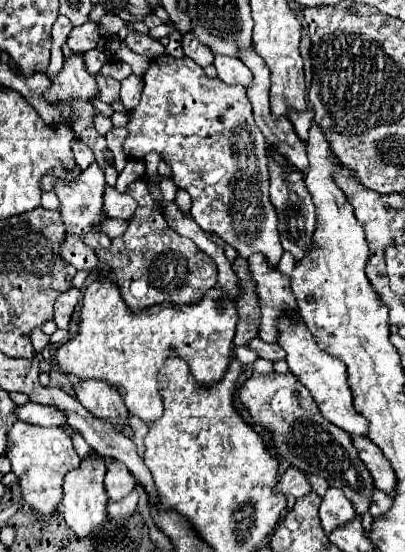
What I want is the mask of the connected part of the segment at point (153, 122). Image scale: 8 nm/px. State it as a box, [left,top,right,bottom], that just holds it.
[125,55,283,267]

